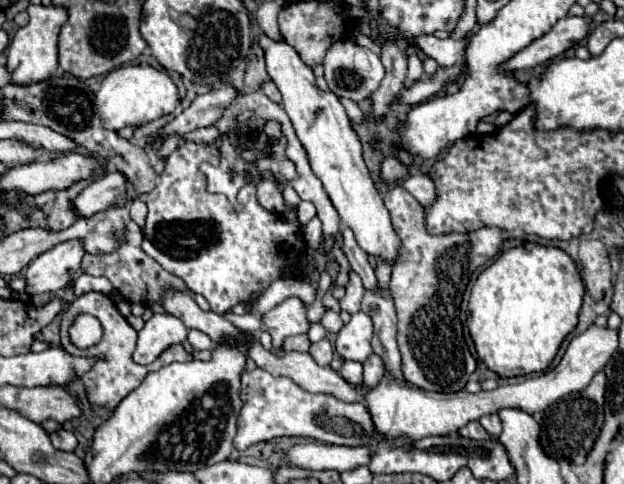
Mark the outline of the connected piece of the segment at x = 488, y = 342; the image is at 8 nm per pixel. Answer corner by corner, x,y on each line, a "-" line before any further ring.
521,245
503,251
475,281
469,297
467,329
475,343
479,359
499,377
521,377
523,373
537,373
551,365
563,339
575,329
581,301
583,281
571,257
559,247

